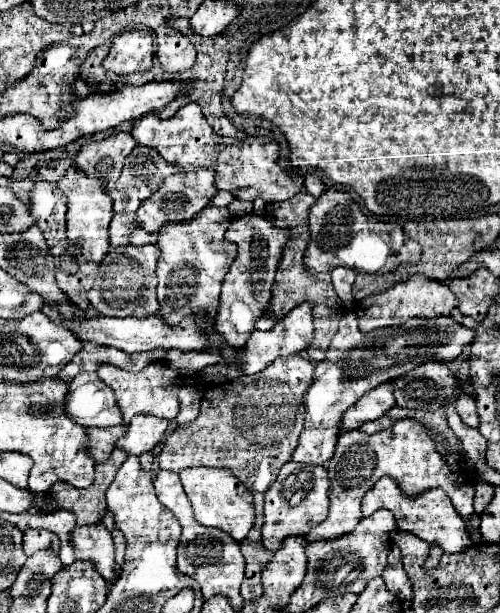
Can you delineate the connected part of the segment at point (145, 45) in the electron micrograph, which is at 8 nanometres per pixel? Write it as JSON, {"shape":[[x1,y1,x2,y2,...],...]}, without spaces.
{"shape":[[128,30,112,40,110,54,104,58,104,68,126,76,132,72,144,72,152,68,154,38,148,30]]}

